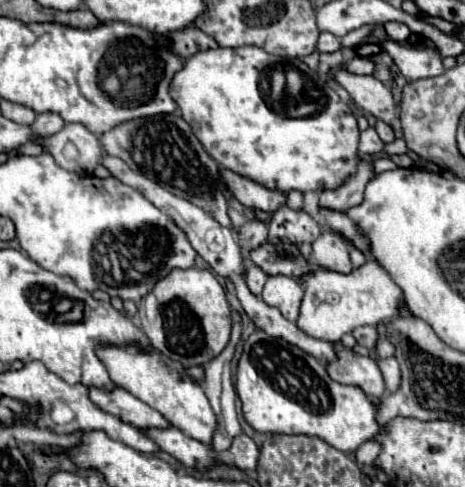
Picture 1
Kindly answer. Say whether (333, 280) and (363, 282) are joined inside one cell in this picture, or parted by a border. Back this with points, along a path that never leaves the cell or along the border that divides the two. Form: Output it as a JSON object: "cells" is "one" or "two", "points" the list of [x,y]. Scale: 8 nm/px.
{"cells":"one","points":[[348,282]]}

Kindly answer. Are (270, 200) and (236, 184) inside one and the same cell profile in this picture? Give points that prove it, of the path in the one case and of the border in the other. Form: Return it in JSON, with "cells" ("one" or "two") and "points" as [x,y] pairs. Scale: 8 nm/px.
{"cells":"one","points":[[249,197]]}

